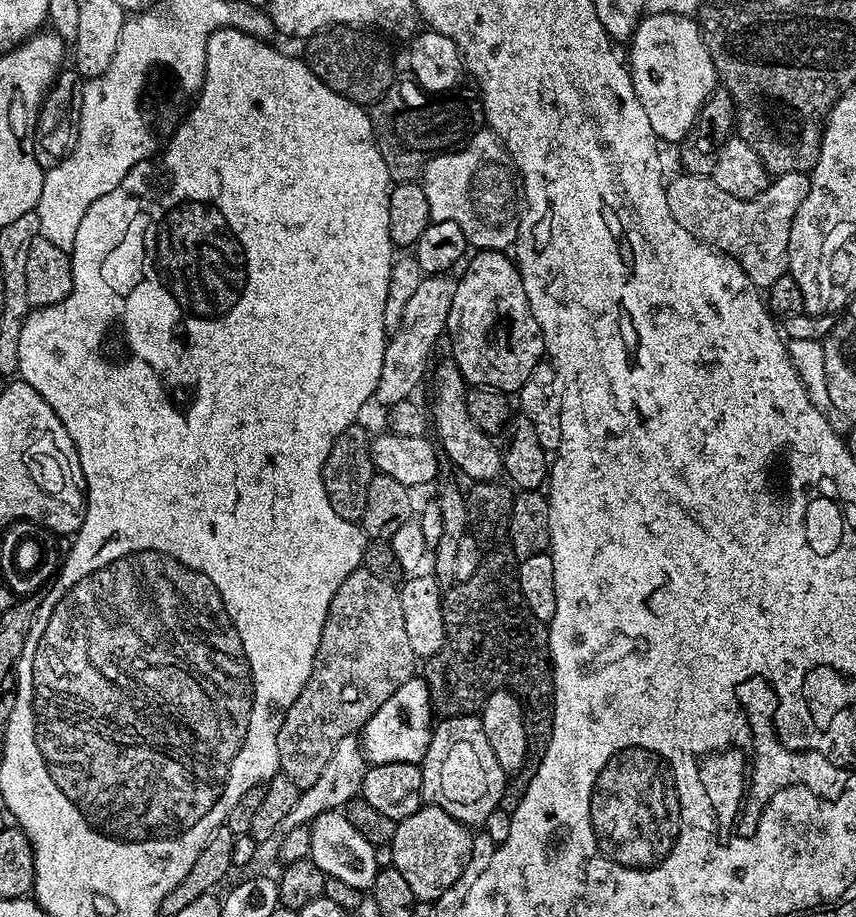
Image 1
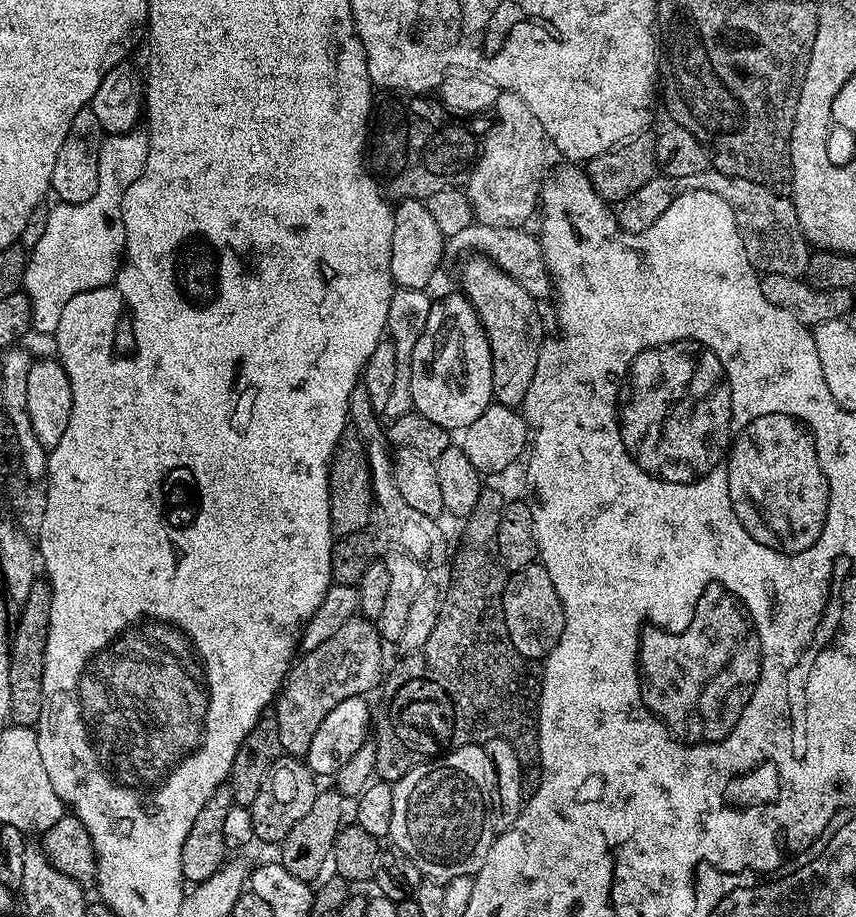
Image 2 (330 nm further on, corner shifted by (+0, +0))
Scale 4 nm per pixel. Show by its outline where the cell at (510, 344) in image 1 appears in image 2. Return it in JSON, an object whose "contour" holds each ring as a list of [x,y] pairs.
{"contour":[[[462,294],[437,299],[410,362],[410,398],[418,413],[449,430],[470,427],[493,403],[490,342],[474,306]]]}

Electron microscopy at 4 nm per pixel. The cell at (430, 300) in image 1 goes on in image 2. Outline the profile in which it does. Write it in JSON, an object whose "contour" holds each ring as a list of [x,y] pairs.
{"contour":[[[473,222],[466,226],[466,230],[461,230],[459,234],[447,237],[446,248],[449,253],[468,252],[473,248],[473,253],[487,258],[493,264],[510,274],[514,282],[518,282],[529,292],[538,302],[543,301],[543,296],[551,297],[554,289],[552,287],[552,277],[548,274],[548,267],[544,261],[544,252],[540,249],[539,239],[532,236],[523,227],[507,228],[506,226],[486,226]]]}

